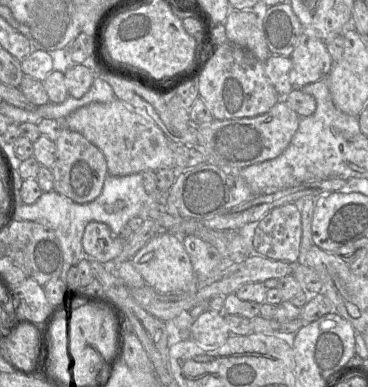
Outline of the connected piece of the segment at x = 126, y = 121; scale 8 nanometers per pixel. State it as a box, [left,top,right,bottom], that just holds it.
[57,98,175,176]

